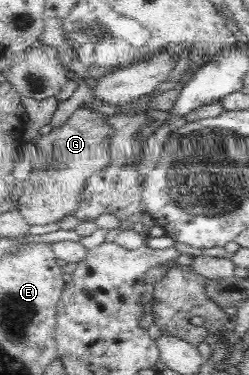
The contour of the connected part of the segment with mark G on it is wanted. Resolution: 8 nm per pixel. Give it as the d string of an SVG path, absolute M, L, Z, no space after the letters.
M88 109L77 110L61 127L54 127L49 135L39 141L39 159L35 162L36 175L27 181L27 191L20 197L19 207L29 226L42 225L60 221L62 217L72 214L77 208L78 198L82 193L82 187L90 175L94 175L100 169L106 169L109 160L109 127L104 126L106 116L93 113Z

